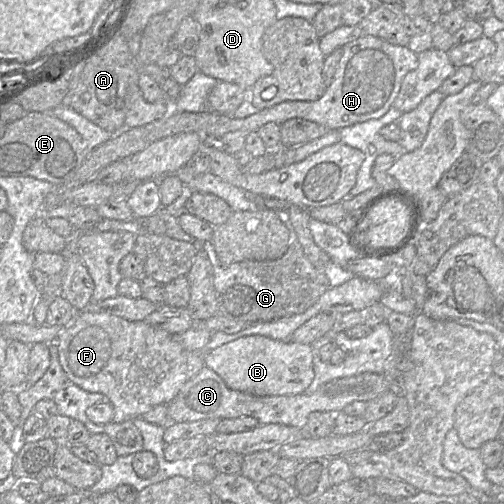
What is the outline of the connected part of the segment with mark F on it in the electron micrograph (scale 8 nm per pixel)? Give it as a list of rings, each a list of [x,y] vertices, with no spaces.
[[[95,310],[78,312],[56,343],[59,362],[67,377],[87,392],[105,395],[114,408],[115,423],[140,417],[156,405],[169,404],[181,387],[205,366],[201,351],[185,349],[167,331],[144,321],[129,321]]]

